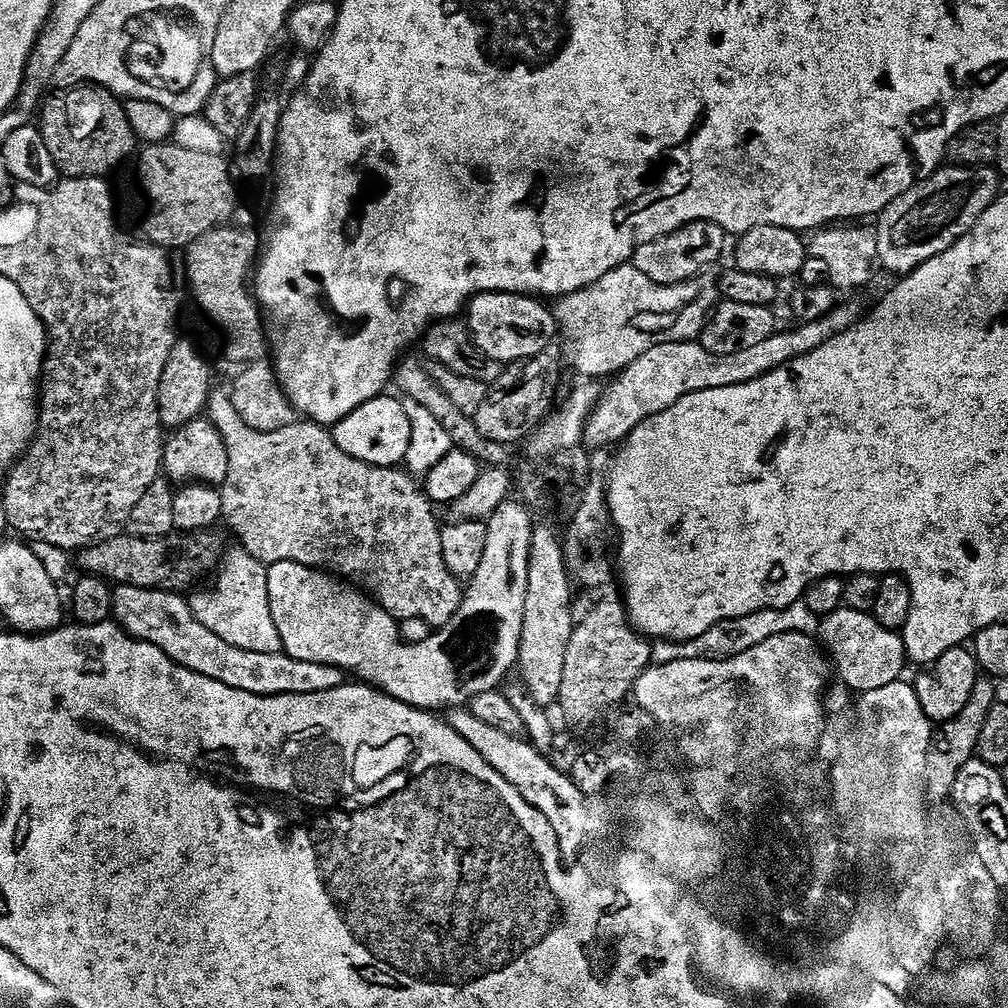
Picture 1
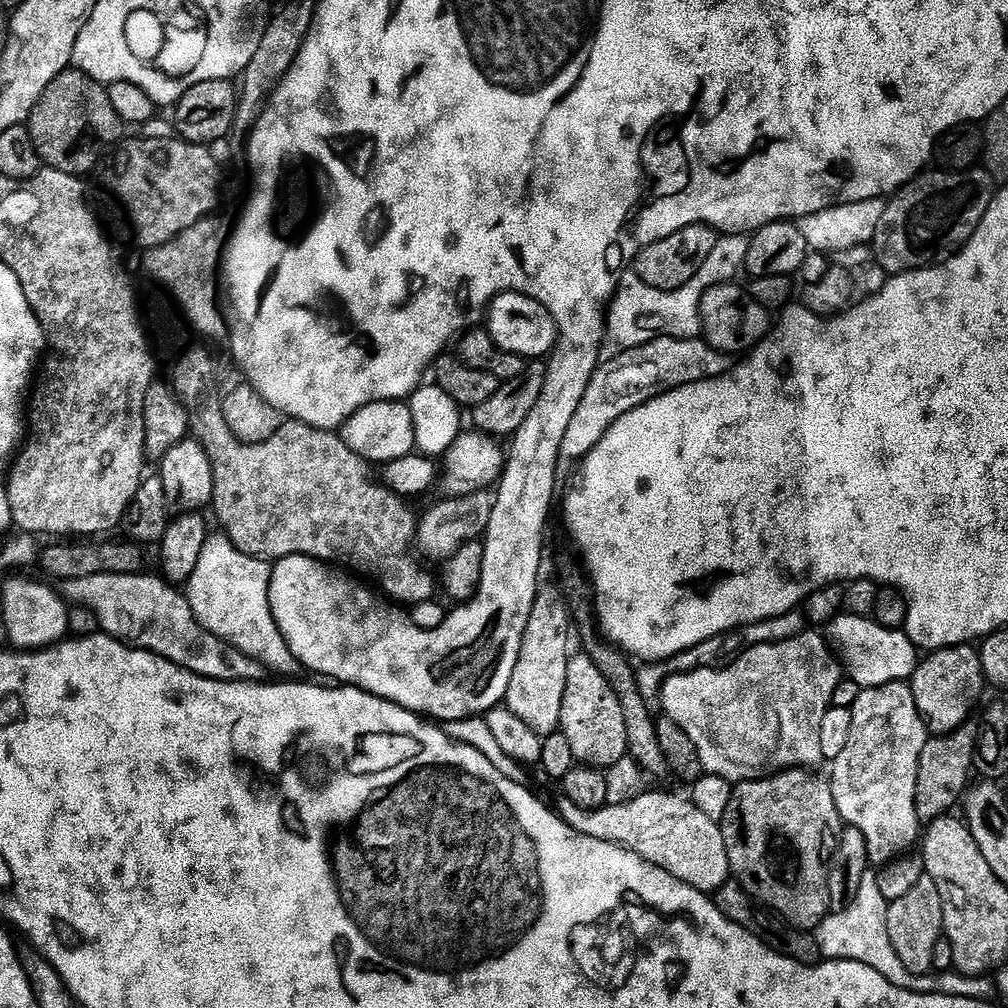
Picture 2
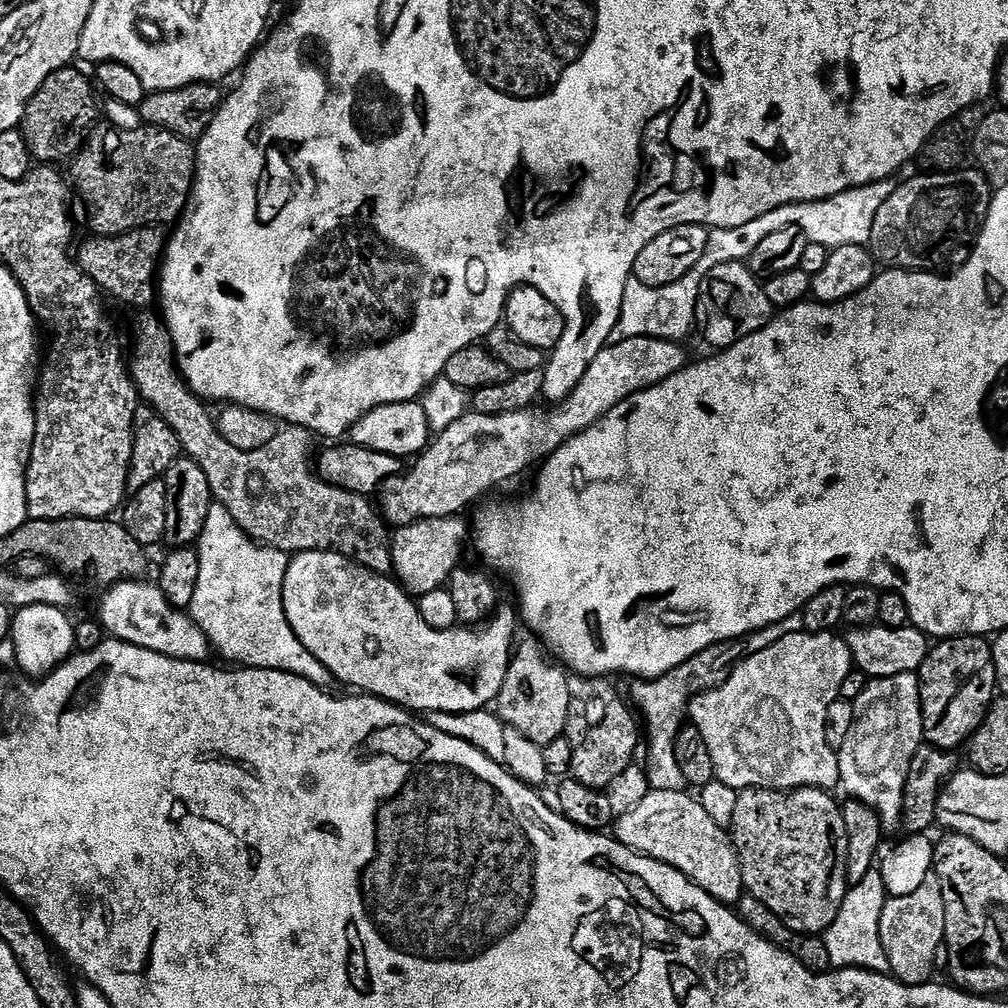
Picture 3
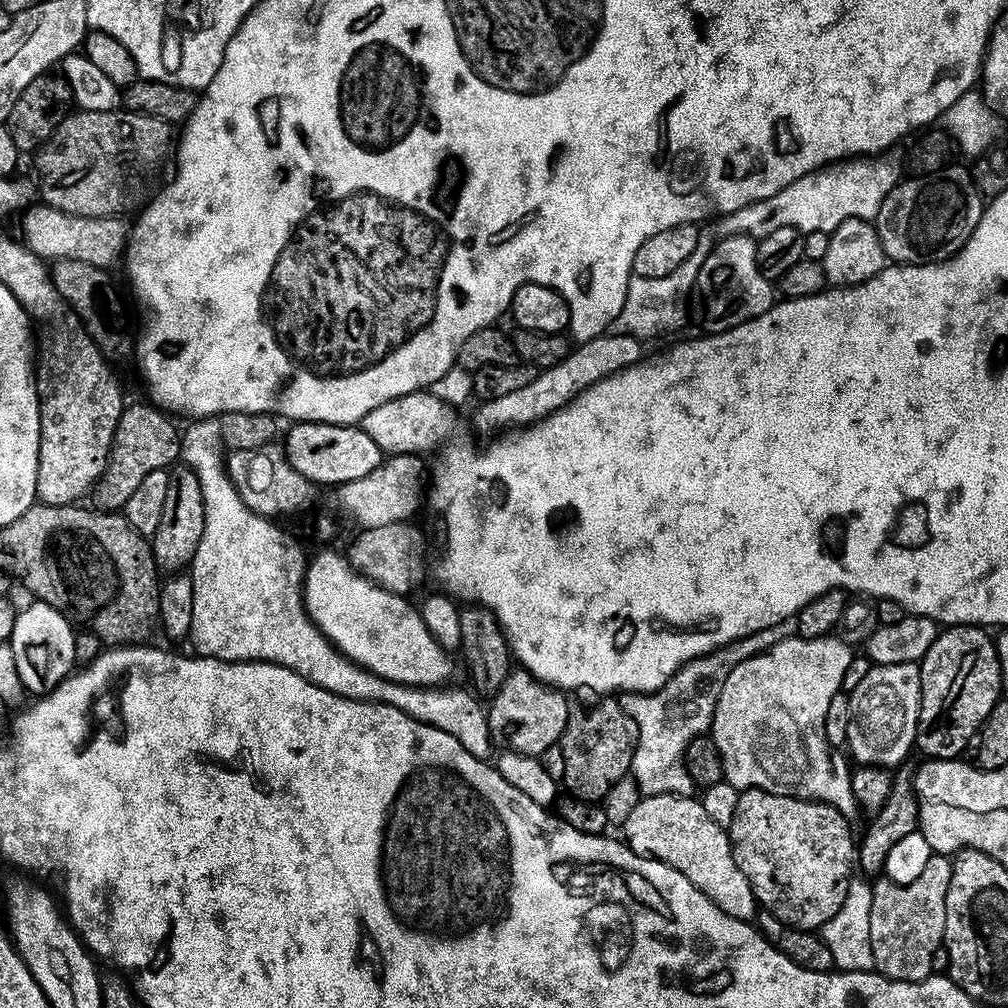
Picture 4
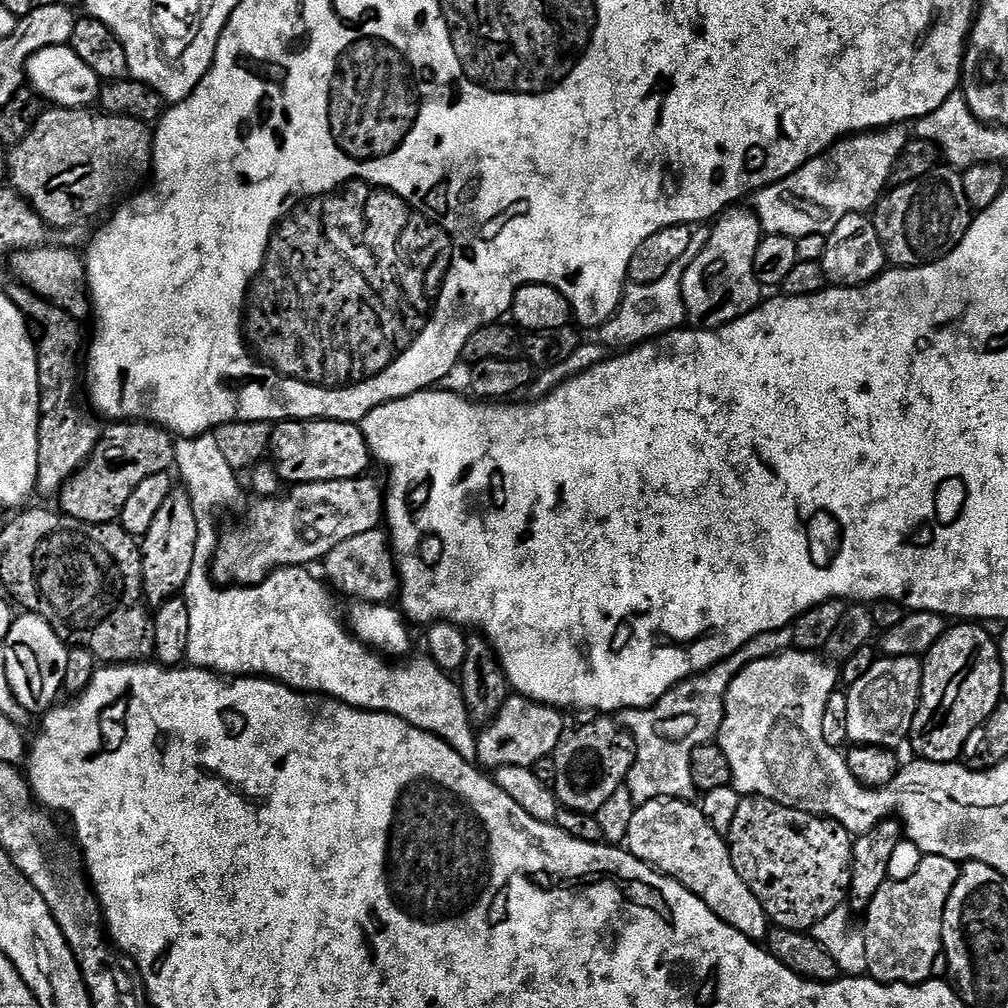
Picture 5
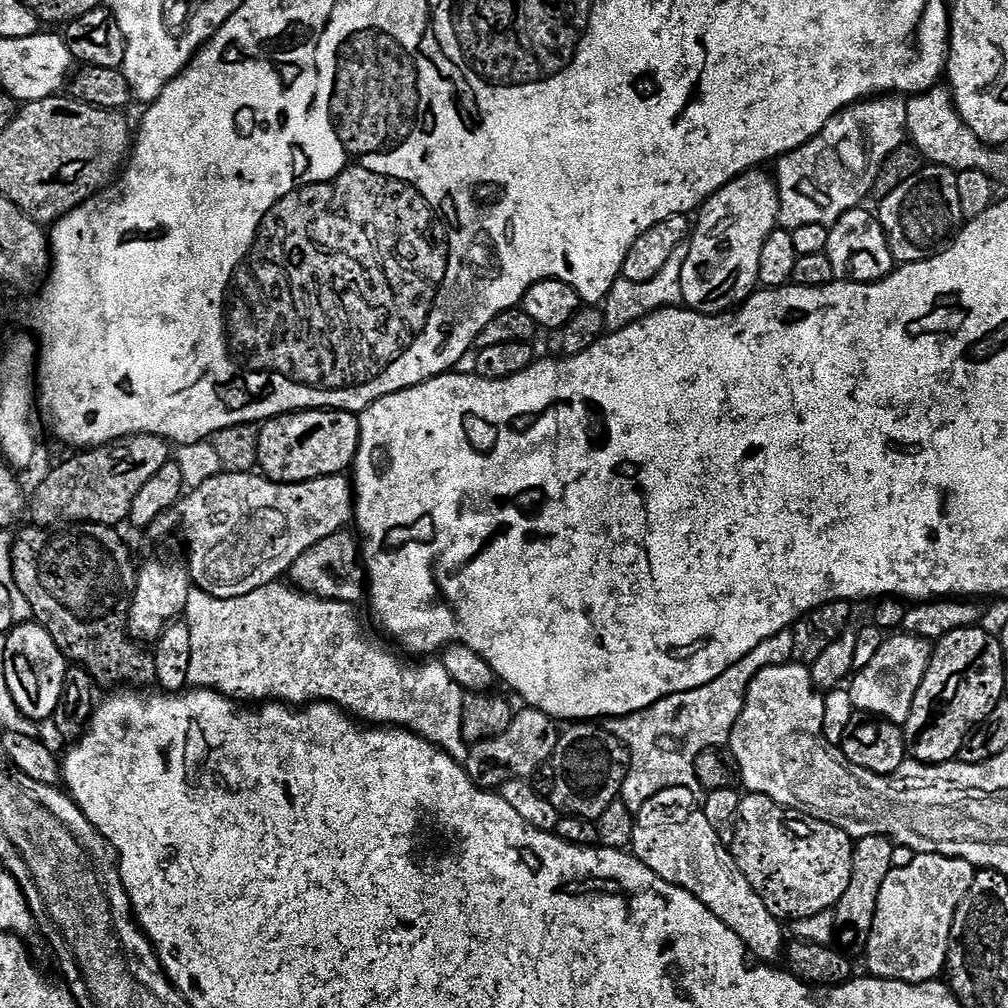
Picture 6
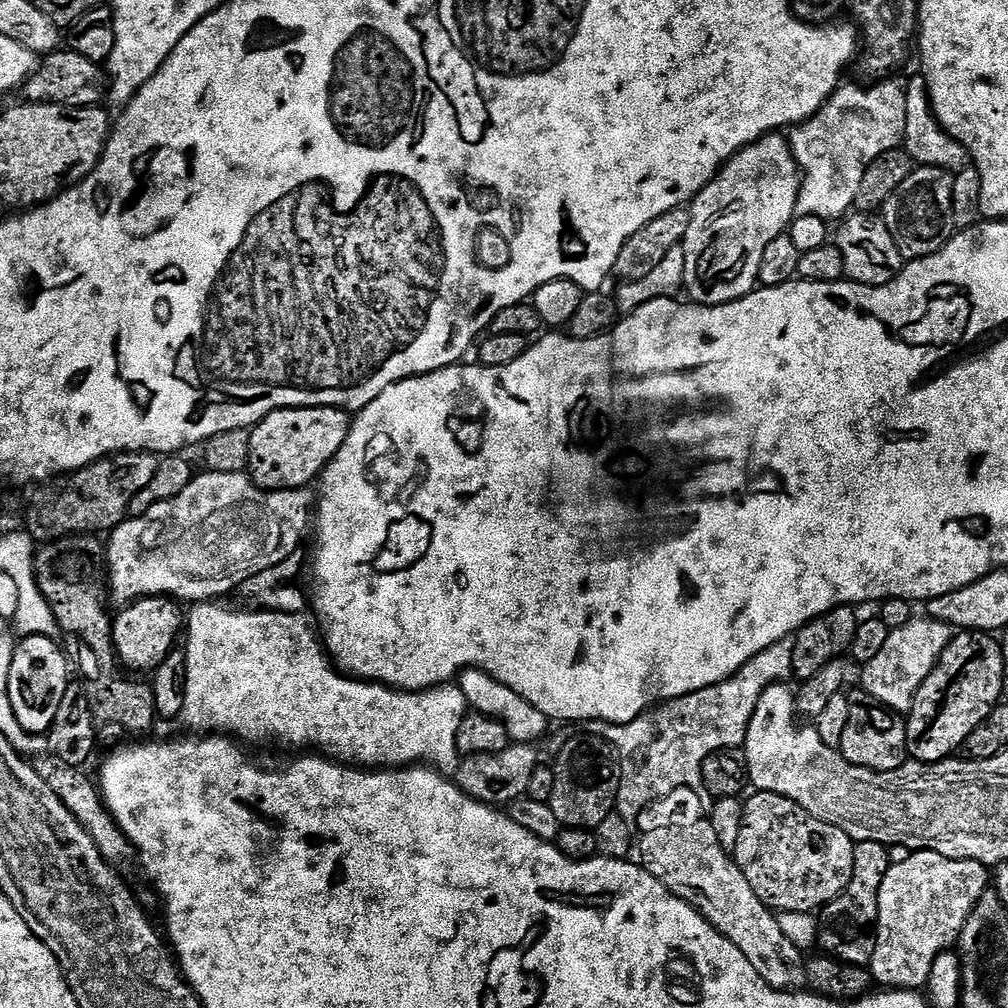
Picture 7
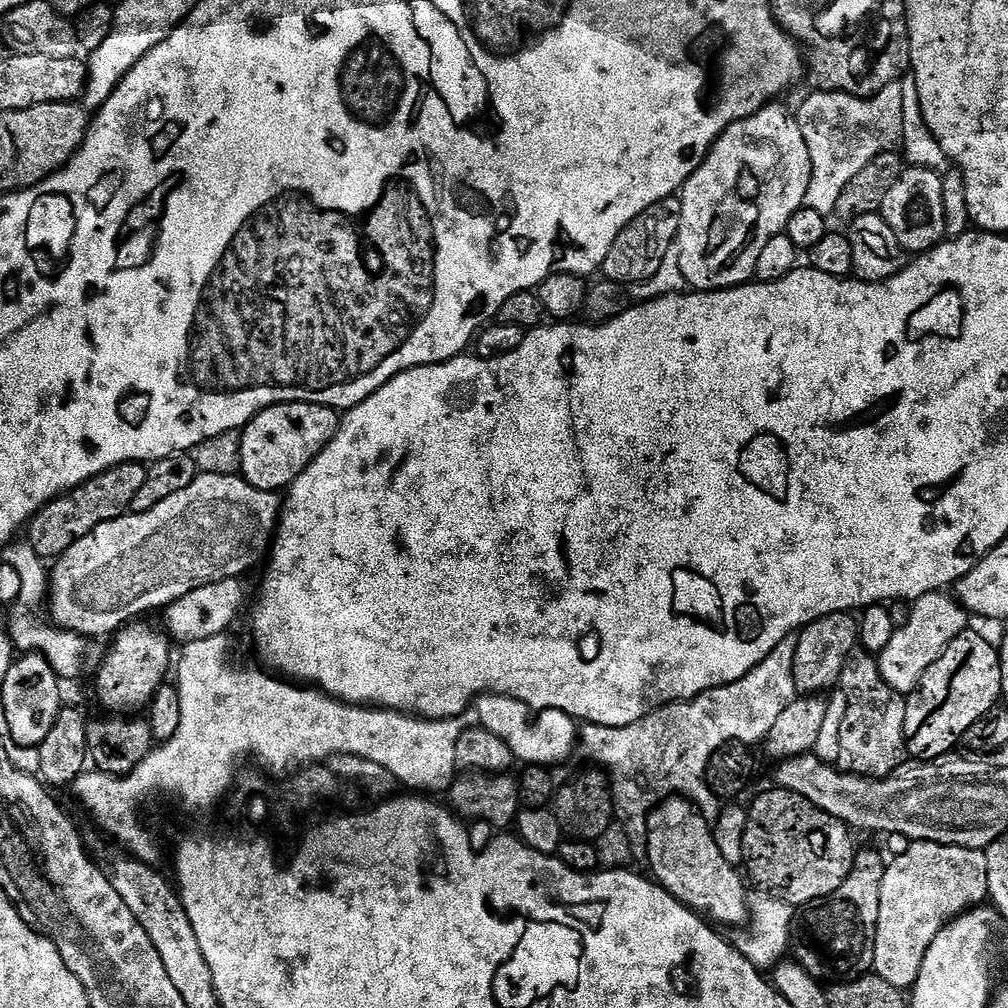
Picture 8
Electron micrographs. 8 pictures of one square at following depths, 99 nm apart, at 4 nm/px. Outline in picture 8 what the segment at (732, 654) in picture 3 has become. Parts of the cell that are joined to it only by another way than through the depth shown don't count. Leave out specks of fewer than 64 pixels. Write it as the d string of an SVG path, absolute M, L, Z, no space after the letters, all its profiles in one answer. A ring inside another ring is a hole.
M796 634L782 638L782 642L778 642L750 674L738 678L738 682L718 686L693 700L653 708L630 726L607 728L601 724L584 724L579 729L579 747L584 747L585 754L603 766L610 777L614 816L624 825L637 861L648 858L648 816L669 797L692 801L700 815L710 822L720 815L721 801L712 793L706 779L710 758L716 749L731 740L767 737L770 726L778 722L778 714L798 695L794 686L794 650L798 650Z

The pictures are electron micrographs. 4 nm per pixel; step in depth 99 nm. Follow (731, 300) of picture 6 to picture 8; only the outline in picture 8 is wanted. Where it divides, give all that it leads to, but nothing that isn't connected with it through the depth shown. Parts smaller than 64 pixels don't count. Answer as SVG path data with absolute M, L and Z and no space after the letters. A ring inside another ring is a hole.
M769 102L755 116L733 124L678 193L682 202L678 247L685 285L698 292L717 292L720 288L749 283L755 277L758 257L766 242L781 235L792 215L805 207L811 177L812 163L810 150L806 150L806 138L802 138L795 115L788 113L780 102Z

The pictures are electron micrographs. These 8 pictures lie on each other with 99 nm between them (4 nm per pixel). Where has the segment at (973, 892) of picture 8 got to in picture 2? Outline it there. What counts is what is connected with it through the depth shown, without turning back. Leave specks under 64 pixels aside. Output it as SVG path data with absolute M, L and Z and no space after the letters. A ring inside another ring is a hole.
M923 875L908 894L891 901L888 918L890 941L902 964L916 976L931 973L932 963L936 960L936 947L942 944L944 936L944 903L932 877Z

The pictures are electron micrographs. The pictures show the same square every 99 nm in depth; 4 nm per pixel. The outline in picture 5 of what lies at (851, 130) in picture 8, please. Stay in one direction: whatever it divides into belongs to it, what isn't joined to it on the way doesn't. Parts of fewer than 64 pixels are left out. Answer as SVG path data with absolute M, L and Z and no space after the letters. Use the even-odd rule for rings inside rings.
M893 126L853 134L836 141L821 156L803 164L793 176L755 193L754 211L760 220L761 229L769 236L827 236L834 226L838 226L838 222L842 222L842 218L855 212L871 213L885 195L894 162L902 154L909 139L907 127Z

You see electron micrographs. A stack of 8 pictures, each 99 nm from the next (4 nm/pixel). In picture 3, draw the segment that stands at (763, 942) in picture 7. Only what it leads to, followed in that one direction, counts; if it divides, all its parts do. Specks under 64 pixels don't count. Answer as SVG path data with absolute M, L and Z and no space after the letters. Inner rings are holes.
M684 790L649 791L648 796L642 798L629 813L622 814L615 821L615 839L633 852L669 864L721 904L735 905L745 891L736 849L732 847L725 829L706 814L699 799L686 793Z

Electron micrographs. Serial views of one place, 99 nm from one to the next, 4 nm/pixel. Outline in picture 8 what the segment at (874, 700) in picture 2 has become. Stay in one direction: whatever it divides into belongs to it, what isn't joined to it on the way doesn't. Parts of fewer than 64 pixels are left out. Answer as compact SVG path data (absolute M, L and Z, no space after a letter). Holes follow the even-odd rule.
M941 590L919 597L911 605L910 622L906 626L895 629L886 648L878 653L880 673L890 686L894 686L894 690L905 694L912 693L918 686L922 674L938 662L939 656L962 634L964 629L969 627L969 613L964 611L955 595L948 593L947 596L946 593L947 591Z

